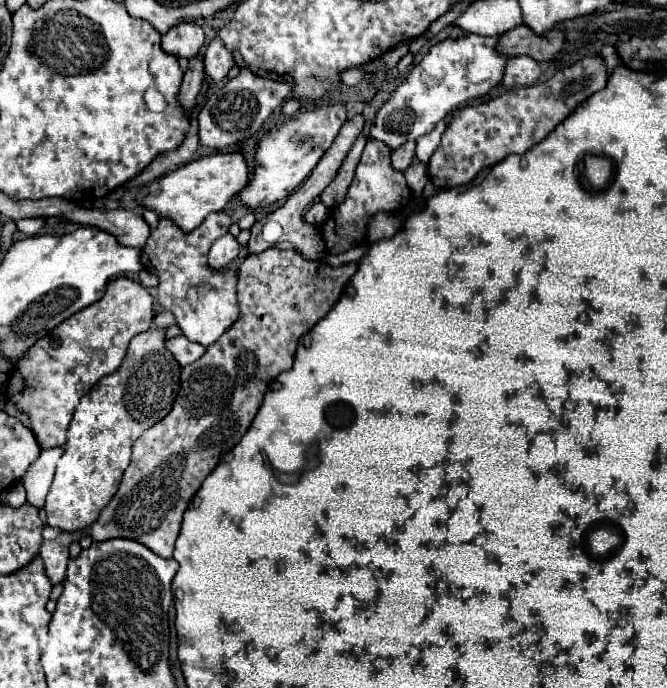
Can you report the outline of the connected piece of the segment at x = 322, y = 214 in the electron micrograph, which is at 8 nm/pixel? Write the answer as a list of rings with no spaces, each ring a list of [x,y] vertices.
[[[319,200],[319,202],[315,202],[315,204],[307,210],[305,220],[307,220],[309,224],[313,224],[313,226],[319,226],[319,224],[323,224],[323,220],[327,220],[327,216],[329,216],[329,208]]]

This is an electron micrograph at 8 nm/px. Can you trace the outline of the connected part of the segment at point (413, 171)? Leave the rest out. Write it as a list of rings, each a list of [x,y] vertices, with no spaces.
[[[415,162],[415,164],[411,164],[403,174],[405,174],[405,178],[407,178],[409,188],[411,188],[415,194],[421,194],[423,186],[425,186],[425,182],[427,182],[427,166],[421,164],[421,162]]]

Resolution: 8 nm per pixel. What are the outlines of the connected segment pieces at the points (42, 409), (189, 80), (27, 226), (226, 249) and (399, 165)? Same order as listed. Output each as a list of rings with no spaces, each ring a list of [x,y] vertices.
[[[115,278],[95,304],[63,320],[39,338],[17,362],[7,382],[7,400],[29,416],[41,448],[63,446],[77,400],[87,394],[99,378],[115,372],[133,336],[149,330],[153,318],[153,296],[131,278]]]
[[[195,56],[195,58],[189,60],[189,70],[185,72],[183,82],[181,82],[181,88],[179,88],[179,104],[181,104],[183,112],[191,114],[203,78],[205,78],[205,72],[203,72],[203,60],[201,60],[199,56]]]
[[[29,218],[29,220],[17,220],[15,224],[17,224],[19,232],[23,232],[25,236],[33,236],[33,234],[37,234],[41,230],[43,222],[45,220],[41,220],[41,218]]]
[[[225,234],[213,242],[209,252],[209,264],[213,268],[225,268],[229,262],[233,262],[241,254],[241,250],[243,246],[237,242],[237,238],[233,234]]]
[[[407,142],[401,148],[393,150],[391,160],[393,160],[393,166],[403,172],[413,162],[413,156],[415,156],[415,142]]]

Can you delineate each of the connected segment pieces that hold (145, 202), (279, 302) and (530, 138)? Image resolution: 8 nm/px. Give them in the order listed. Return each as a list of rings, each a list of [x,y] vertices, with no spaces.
[[[221,152],[211,154],[199,160],[193,160],[157,180],[153,180],[147,188],[143,188],[137,196],[141,206],[153,208],[159,216],[175,218],[185,232],[197,228],[207,214],[223,210],[225,204],[237,196],[249,184],[249,166],[241,152]]]
[[[267,248],[265,252],[245,256],[245,260],[239,266],[239,284],[237,284],[239,318],[215,344],[207,346],[207,352],[195,364],[181,368],[181,390],[173,402],[171,412],[135,440],[131,464],[125,470],[125,476],[121,480],[117,494],[105,506],[99,520],[93,526],[89,526],[85,532],[79,532],[79,534],[61,532],[57,540],[43,542],[39,556],[45,562],[45,572],[53,586],[65,580],[65,574],[67,574],[65,556],[69,554],[69,544],[81,538],[81,534],[91,534],[93,540],[99,540],[99,542],[107,538],[131,538],[145,544],[149,550],[153,550],[161,558],[171,558],[175,540],[179,536],[183,512],[189,500],[199,490],[201,482],[217,466],[223,452],[221,448],[233,448],[243,438],[243,434],[251,426],[263,402],[263,396],[267,392],[271,378],[277,378],[281,372],[291,368],[299,338],[305,332],[309,332],[315,326],[315,322],[321,320],[331,310],[331,306],[339,300],[345,284],[351,280],[355,272],[357,272],[355,262],[335,270],[323,262],[303,260],[295,250]]]
[[[585,56],[579,62],[565,66],[561,72],[557,72],[553,78],[549,78],[545,84],[533,84],[527,88],[507,90],[503,96],[497,96],[489,102],[463,108],[461,112],[455,114],[453,122],[449,122],[439,148],[435,150],[435,154],[429,160],[429,176],[433,180],[433,184],[439,188],[455,188],[455,186],[469,184],[481,170],[495,166],[509,154],[527,152],[531,146],[539,144],[539,140],[547,138],[547,134],[557,124],[561,124],[583,100],[587,100],[591,94],[601,90],[607,84],[607,78],[609,78],[609,74],[605,68],[605,60],[601,56]]]

